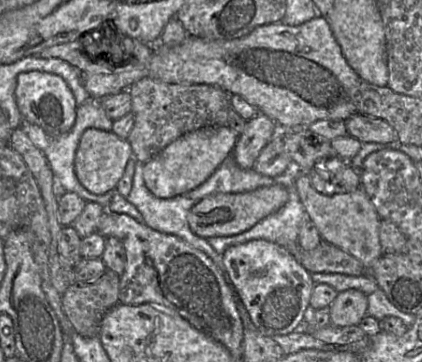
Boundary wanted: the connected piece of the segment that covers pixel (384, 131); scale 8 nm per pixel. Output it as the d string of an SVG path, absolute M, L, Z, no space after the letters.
M354 114L345 121L347 135L361 143L391 143L397 134L386 121L366 115Z

